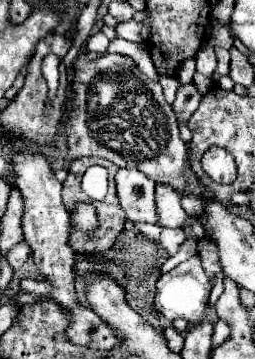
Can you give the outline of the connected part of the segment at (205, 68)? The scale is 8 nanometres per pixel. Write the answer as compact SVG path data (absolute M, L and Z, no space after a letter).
M202 45L202 49L198 51L196 57L196 71L210 77L216 69L216 55L214 55L214 47L212 45Z

